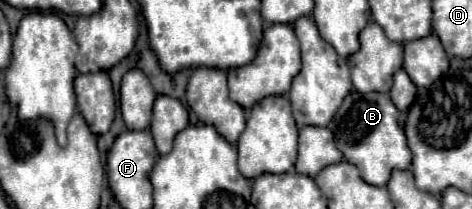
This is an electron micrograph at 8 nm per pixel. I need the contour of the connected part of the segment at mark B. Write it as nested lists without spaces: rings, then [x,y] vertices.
[[[351,91],[345,97],[333,121],[329,123],[329,129],[335,135],[337,149],[345,155],[349,163],[353,163],[361,171],[361,177],[369,185],[383,187],[387,185],[389,175],[395,169],[411,167],[411,151],[407,147],[407,137],[405,137],[405,119],[407,115],[397,111],[387,93],[363,95]]]

